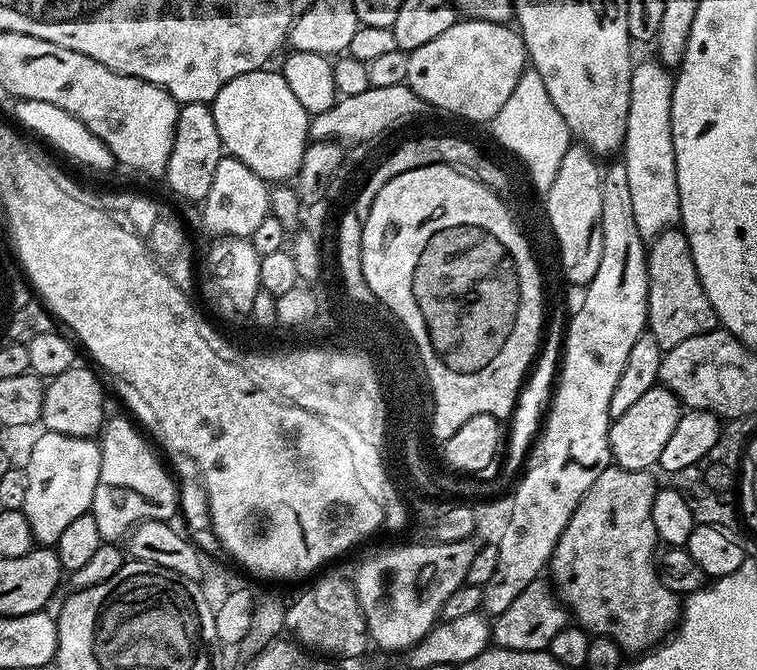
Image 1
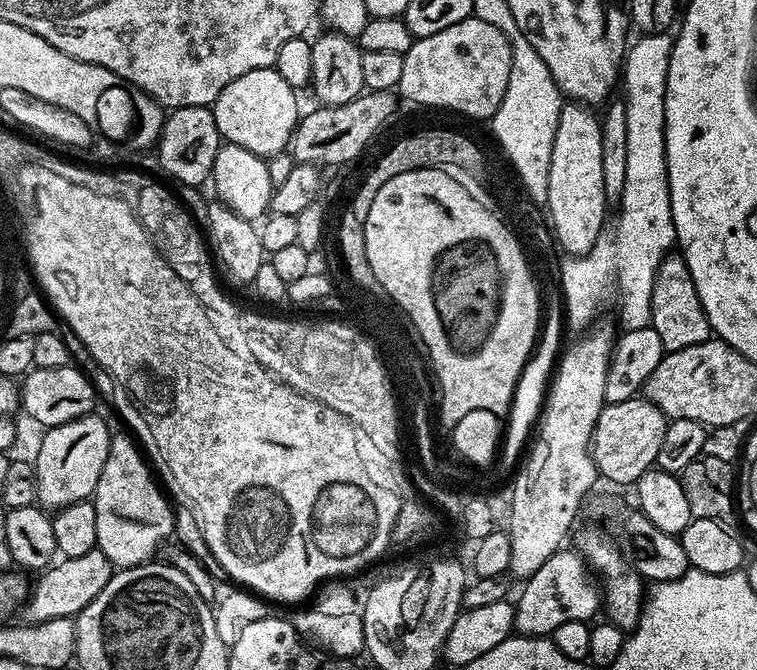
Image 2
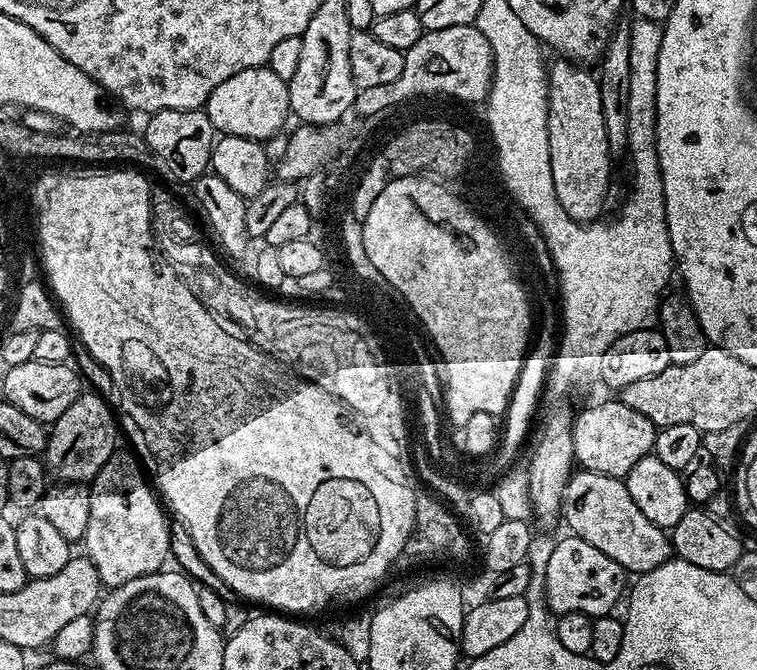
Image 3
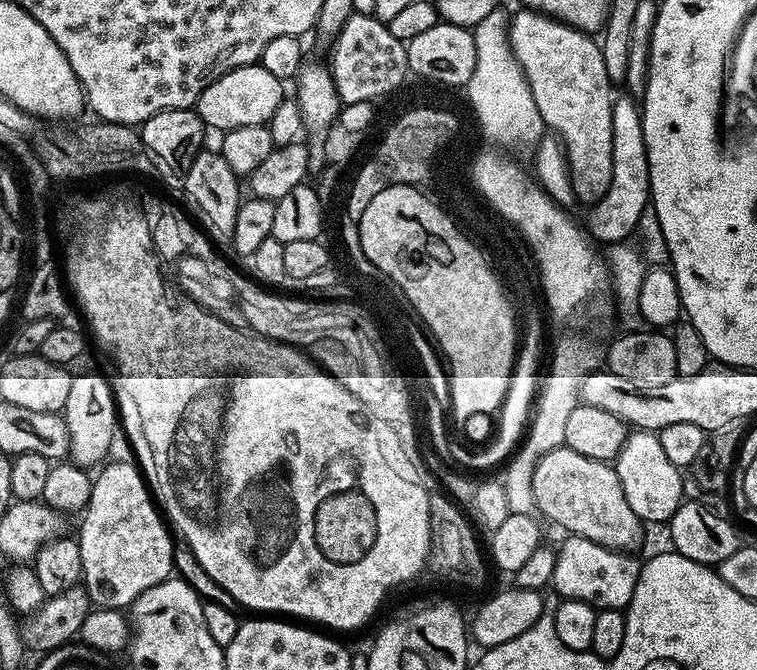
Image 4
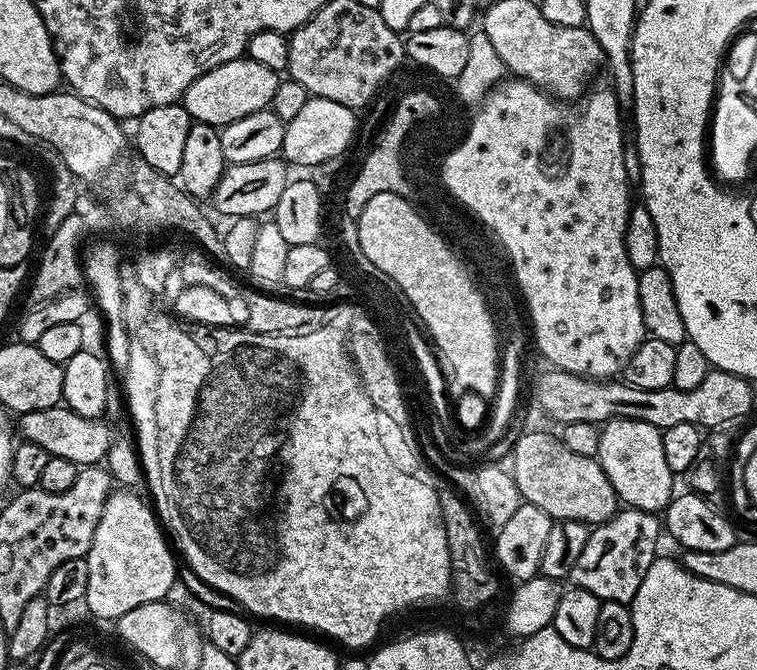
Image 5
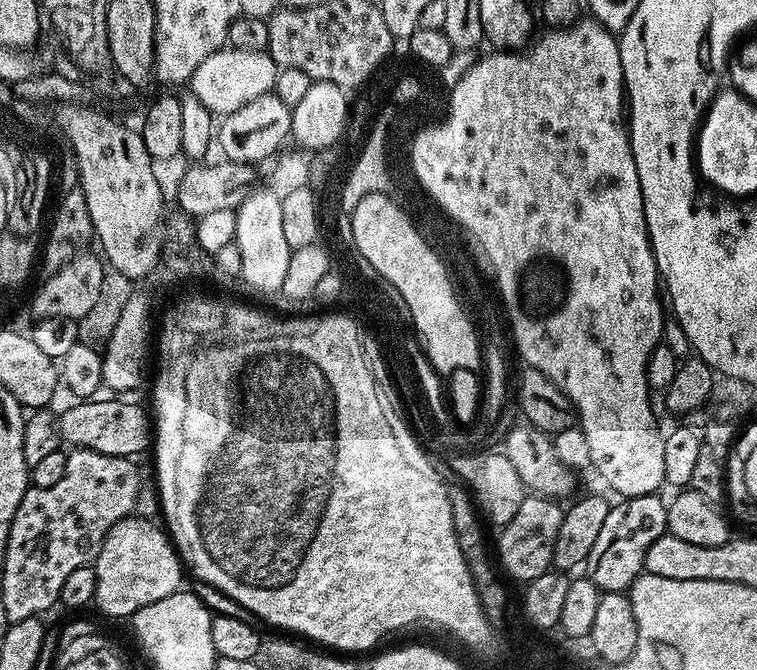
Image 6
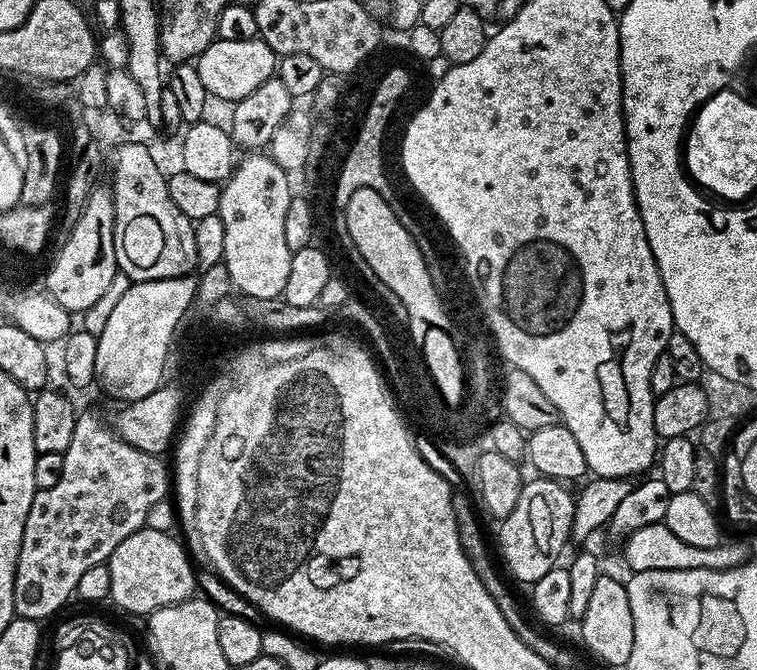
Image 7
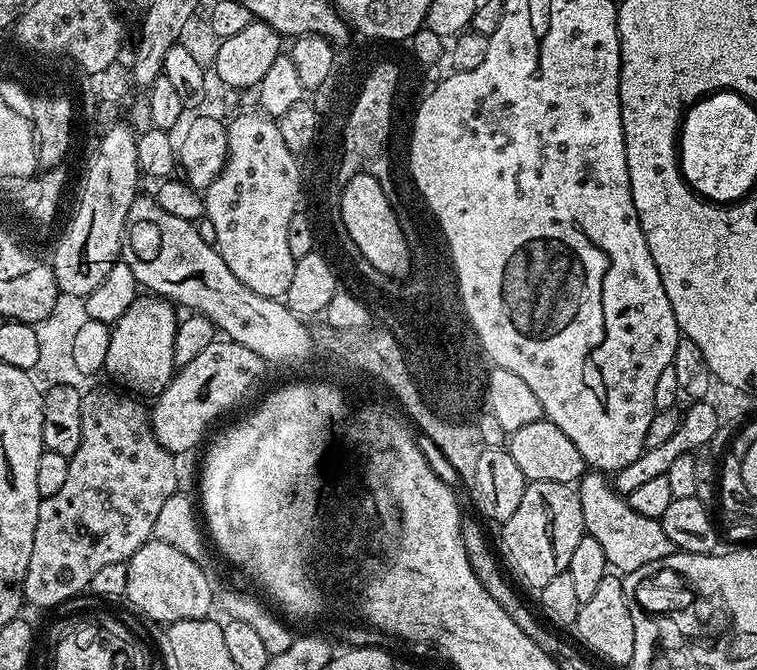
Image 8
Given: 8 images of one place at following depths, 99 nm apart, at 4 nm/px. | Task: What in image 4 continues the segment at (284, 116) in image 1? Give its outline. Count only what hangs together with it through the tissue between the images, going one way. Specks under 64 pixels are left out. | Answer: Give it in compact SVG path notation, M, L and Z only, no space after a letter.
M247 64L241 68L230 70L222 74L196 100L194 111L199 114L201 120L209 129L220 128L227 130L238 126L267 125L279 104L286 99L285 85L270 70L266 70L259 64Z

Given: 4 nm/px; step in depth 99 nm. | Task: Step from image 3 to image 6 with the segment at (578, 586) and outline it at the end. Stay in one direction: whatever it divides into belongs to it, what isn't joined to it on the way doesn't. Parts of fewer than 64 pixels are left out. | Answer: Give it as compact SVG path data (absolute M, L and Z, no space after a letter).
M660 494L629 496L613 503L606 514L606 523L590 549L586 576L601 592L627 593L644 572L646 550L668 532L668 506Z

